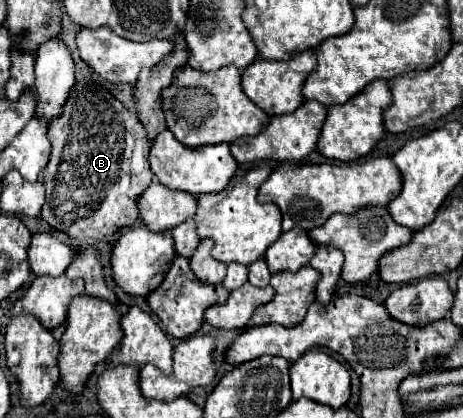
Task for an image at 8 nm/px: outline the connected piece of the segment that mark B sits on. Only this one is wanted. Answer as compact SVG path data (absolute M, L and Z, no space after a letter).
M85 81L73 87L63 107L63 115L49 123L47 135L51 141L51 157L47 167L39 175L39 181L47 189L41 219L49 223L53 229L67 233L69 237L89 237L99 241L103 237L117 233L123 227L133 225L139 217L137 199L153 181L153 173L147 159L151 143L137 115L125 109L105 89Z

